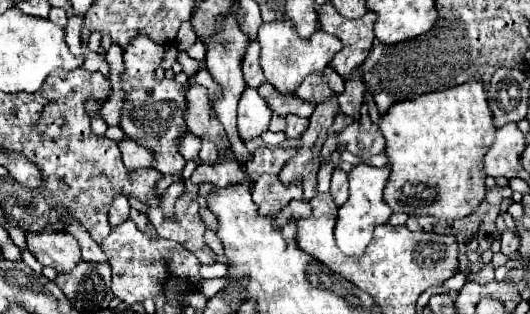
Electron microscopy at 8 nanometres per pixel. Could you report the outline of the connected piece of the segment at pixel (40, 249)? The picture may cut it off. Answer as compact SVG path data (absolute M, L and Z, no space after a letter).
M41 229L41 231L27 231L27 247L35 255L35 259L45 265L53 267L59 273L65 273L77 265L81 259L81 249L77 239L59 229Z

